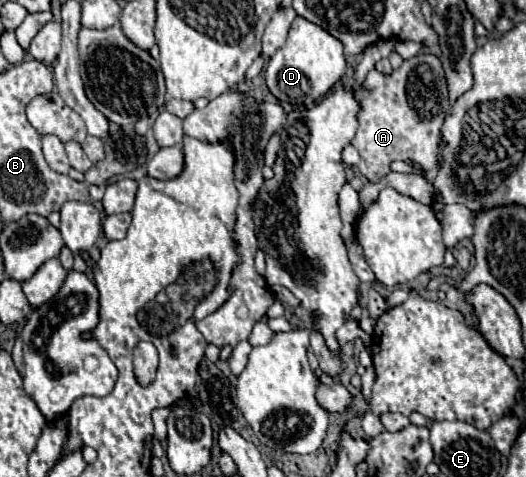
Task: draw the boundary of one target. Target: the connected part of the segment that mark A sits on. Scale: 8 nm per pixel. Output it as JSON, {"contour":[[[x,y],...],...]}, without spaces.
{"contour":[[[418,53],[416,57],[406,59],[402,67],[388,77],[372,69],[364,81],[360,105],[360,123],[352,145],[362,157],[358,169],[370,183],[376,183],[390,173],[390,163],[396,159],[412,159],[424,167],[426,179],[436,177],[440,127],[450,109],[444,69],[436,55]]]}

